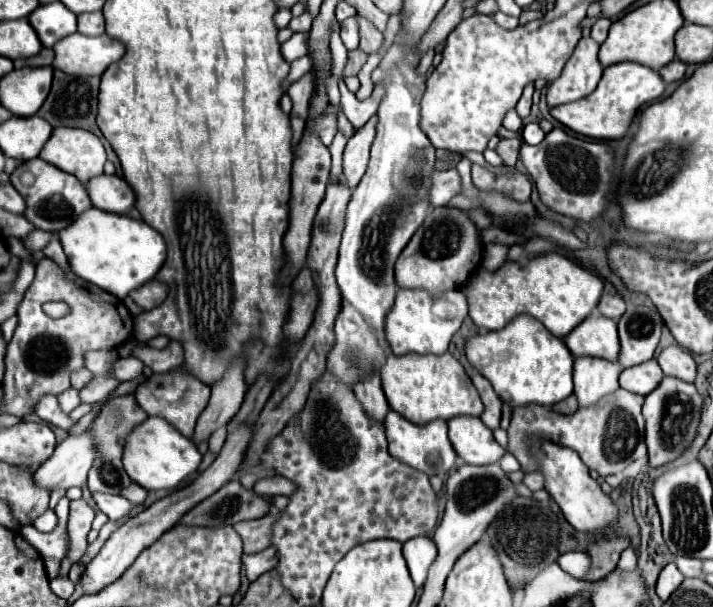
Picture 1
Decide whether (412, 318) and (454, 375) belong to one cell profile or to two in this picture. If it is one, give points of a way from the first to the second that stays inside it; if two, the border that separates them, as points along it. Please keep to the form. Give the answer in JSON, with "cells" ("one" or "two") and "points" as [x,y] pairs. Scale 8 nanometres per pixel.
{"cells":"two","points":[[392,353],[397,356],[412,353],[422,355],[443,355],[446,354],[448,351]]}

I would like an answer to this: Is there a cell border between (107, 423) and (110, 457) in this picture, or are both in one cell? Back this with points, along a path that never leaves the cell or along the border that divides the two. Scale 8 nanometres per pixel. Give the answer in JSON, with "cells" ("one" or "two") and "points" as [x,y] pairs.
{"cells":"one","points":[[107,440]]}

